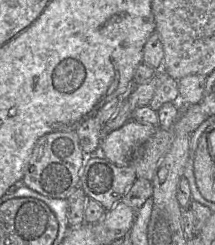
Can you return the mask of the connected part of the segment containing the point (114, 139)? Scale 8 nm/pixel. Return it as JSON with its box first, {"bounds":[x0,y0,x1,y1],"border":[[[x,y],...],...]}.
{"bounds":[99,119,159,166],"border":[[[130,119],[102,138],[99,153],[117,166],[127,166],[133,151],[149,139],[157,129],[159,126],[141,124]]]}

